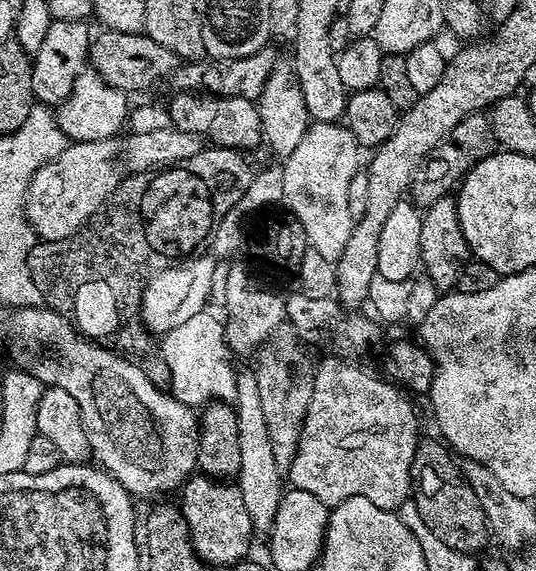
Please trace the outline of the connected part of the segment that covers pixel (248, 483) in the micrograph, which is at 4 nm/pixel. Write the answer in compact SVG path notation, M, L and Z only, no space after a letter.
M238 373L237 386L235 409L239 420L239 472L235 484L241 489L243 504L247 507L247 516L251 516L254 531L267 532L273 527L275 512L281 503L283 472L279 464L275 464L271 436L267 436L267 420L263 417L263 408L259 401L256 373Z

